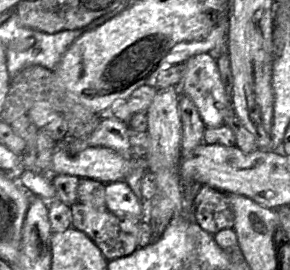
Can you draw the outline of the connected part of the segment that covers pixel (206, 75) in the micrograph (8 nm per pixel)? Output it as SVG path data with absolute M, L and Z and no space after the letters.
M201 53L184 63L186 73L177 86L178 94L183 93L192 100L206 127L214 128L224 124L224 118L233 107L214 56Z

